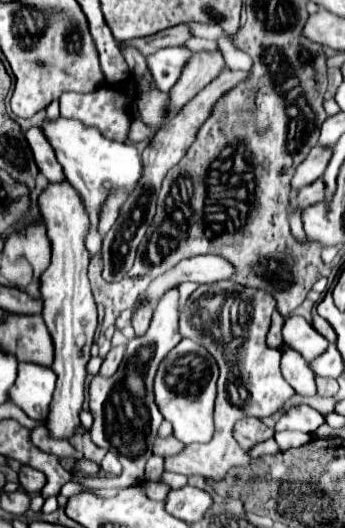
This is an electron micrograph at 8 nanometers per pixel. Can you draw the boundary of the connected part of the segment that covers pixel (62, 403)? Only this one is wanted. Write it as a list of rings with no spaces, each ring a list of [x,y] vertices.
[[[65,180],[61,184],[49,184],[39,196],[39,208],[45,218],[47,236],[51,242],[51,264],[41,274],[41,296],[43,296],[43,320],[55,344],[53,372],[57,374],[57,388],[51,402],[51,412],[47,418],[47,430],[51,438],[71,440],[81,426],[79,412],[85,402],[85,378],[87,362],[91,358],[89,350],[93,346],[93,336],[97,330],[97,306],[87,280],[89,252],[85,250],[85,234],[89,228],[89,218],[81,204],[79,194]]]

